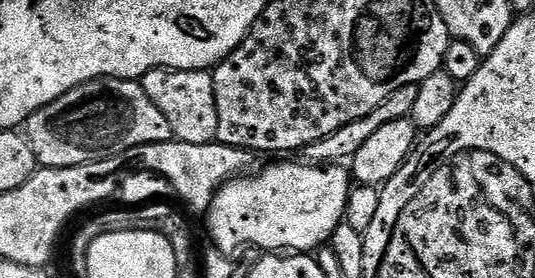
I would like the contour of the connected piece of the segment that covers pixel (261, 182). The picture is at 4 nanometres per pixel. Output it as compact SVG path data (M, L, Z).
M287 158L284 164L271 164L268 168L260 170L256 176L252 174L244 174L237 176L235 179L224 184L222 188L216 192L213 202L211 203L211 209L205 214L205 220L207 220L207 228L211 231L211 240L216 249L224 254L236 254L242 248L264 248L262 251L267 254L283 254L290 250L295 254L311 254L316 250L324 247L330 241L333 230L337 230L339 224L344 223L345 217L343 216L347 212L347 199L351 196L351 184L353 185L353 177L343 164L308 164L306 162L298 162L294 164L294 159Z

